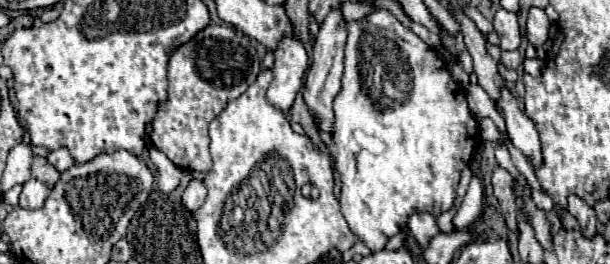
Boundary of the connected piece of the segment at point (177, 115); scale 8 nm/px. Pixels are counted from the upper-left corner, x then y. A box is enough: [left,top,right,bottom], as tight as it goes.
[150,23,260,173]

